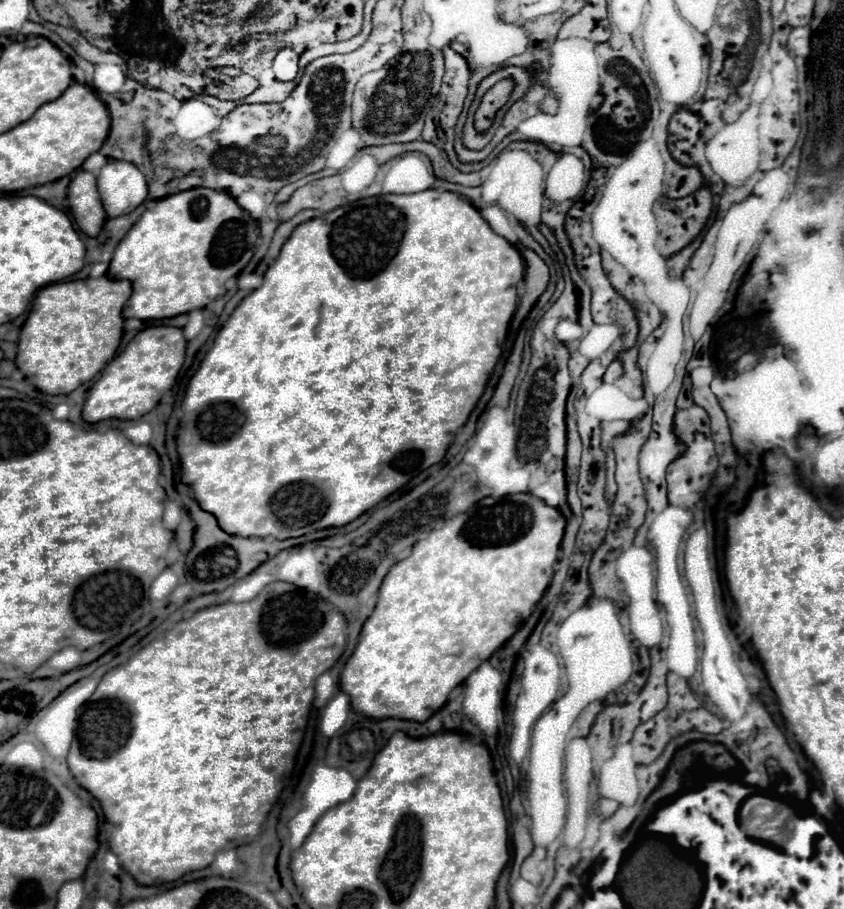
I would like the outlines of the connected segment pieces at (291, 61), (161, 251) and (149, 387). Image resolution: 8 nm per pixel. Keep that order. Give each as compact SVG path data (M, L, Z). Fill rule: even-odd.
M280 49L272 63L274 75L278 81L292 81L298 73L298 53L292 49Z
M206 187L182 191L168 195L132 225L126 237L118 243L114 257L110 261L110 279L128 279L132 283L132 295L126 301L122 315L124 319L136 317L140 321L148 319L168 319L194 309L206 307L210 301L226 293L224 283L238 275L252 259L258 247L258 221L246 215L240 205L226 193Z
M156 325L140 331L126 347L120 351L90 387L82 419L86 423L98 423L104 419L138 419L156 407L162 393L168 391L184 363L186 339L182 329Z

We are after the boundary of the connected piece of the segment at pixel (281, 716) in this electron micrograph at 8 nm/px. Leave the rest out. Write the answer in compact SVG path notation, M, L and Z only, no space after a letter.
M274 581L266 585L264 591L252 601L208 607L194 613L190 619L176 623L176 627L164 633L162 639L154 639L136 655L132 655L128 663L110 669L102 677L100 685L84 703L84 709L80 713L80 727L76 731L78 743L68 753L68 767L74 779L100 801L106 823L110 825L110 851L120 857L120 865L136 879L138 885L160 885L176 881L184 873L208 867L214 861L216 853L220 853L222 849L236 849L250 843L258 835L260 825L264 823L282 791L282 779L278 777L285 777L293 769L314 699L314 681L338 661L340 655L336 653L336 647L340 645L342 649L342 645L346 643L344 627L344 617L328 609L324 605L324 599L304 591L298 593L298 587L294 587L292 583Z

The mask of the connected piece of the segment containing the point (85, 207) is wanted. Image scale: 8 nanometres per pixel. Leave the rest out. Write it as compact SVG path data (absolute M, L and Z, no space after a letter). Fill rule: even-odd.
M78 171L68 187L68 203L70 211L78 223L78 227L96 237L106 221L106 213L100 205L100 195L96 189L96 177L88 171Z

